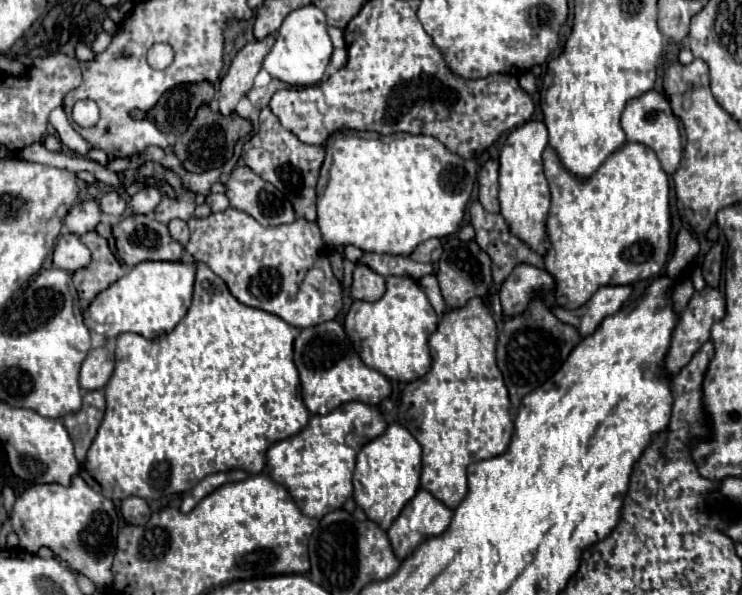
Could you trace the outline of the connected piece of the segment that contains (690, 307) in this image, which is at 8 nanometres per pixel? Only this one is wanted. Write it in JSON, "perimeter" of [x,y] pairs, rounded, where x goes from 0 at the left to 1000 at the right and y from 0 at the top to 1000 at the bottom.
{"perimeter":[[[949,482],[946,489],[935,492],[935,499],[930,503],[930,509],[919,523],[916,539],[914,539],[914,546],[908,553],[908,563],[906,563],[903,590],[900,590],[900,600],[898,600],[898,627],[900,630],[908,634],[933,603],[933,597],[957,570],[960,546],[965,539],[973,539],[976,529],[978,529],[978,506],[976,506],[976,496],[968,486]]]}

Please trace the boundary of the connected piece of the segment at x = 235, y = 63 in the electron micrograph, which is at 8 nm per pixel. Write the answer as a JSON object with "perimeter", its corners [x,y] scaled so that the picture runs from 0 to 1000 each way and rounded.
{"perimeter":[[[361,59],[353,69],[340,69],[329,76],[313,99],[313,109],[302,126],[302,133],[296,136],[296,150],[294,150],[296,190],[302,197],[315,190],[321,170],[337,156],[342,143],[342,129],[350,119],[353,103],[364,89],[369,69],[372,69],[369,59]]]}

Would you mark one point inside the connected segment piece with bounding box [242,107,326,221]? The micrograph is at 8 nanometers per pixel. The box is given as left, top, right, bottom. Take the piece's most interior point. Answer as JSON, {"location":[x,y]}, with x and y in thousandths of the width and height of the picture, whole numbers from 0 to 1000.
{"location":[369,257]}

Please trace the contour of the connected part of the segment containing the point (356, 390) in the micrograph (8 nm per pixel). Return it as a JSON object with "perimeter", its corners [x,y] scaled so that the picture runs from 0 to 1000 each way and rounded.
{"perimeter":[[[439,539],[407,553],[396,573],[396,610],[404,627],[410,681],[420,697],[442,697],[456,681],[469,674],[488,674],[509,684],[528,661],[526,640],[507,620],[499,620],[488,610],[456,539]]]}

